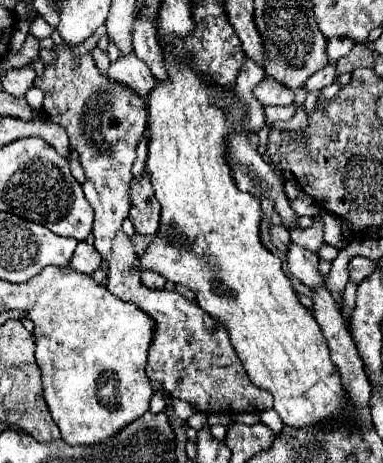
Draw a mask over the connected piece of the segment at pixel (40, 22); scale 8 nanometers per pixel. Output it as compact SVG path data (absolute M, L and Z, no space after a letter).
M37 16L35 20L33 20L33 24L31 24L31 30L29 30L35 38L47 38L47 36L51 36L51 32L53 32L53 28L45 22L45 18L43 16Z

